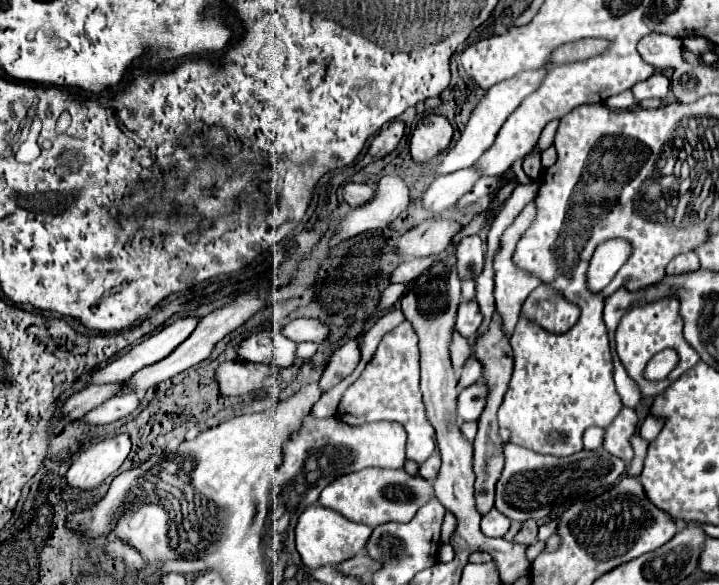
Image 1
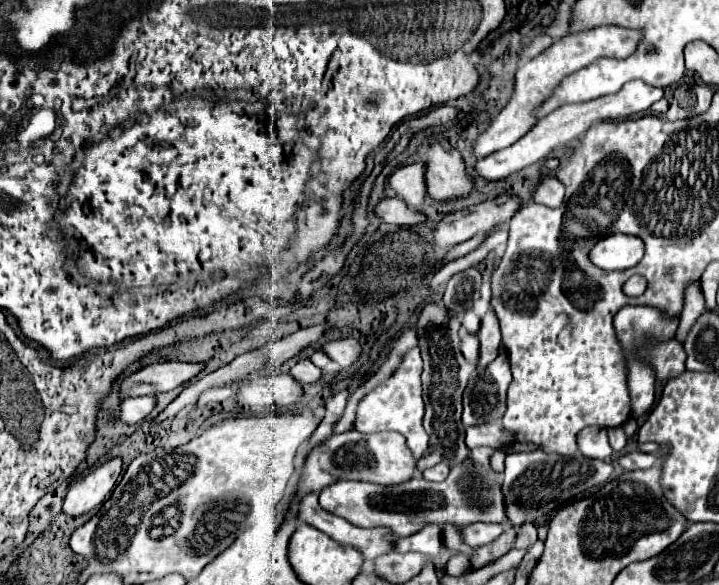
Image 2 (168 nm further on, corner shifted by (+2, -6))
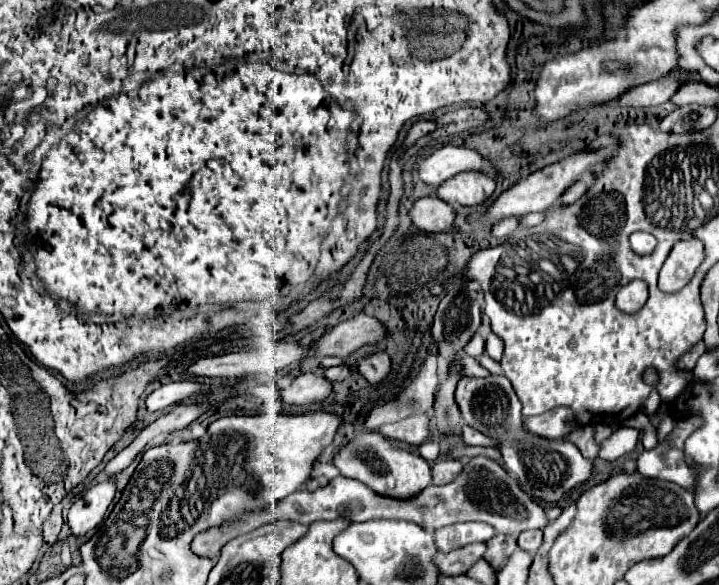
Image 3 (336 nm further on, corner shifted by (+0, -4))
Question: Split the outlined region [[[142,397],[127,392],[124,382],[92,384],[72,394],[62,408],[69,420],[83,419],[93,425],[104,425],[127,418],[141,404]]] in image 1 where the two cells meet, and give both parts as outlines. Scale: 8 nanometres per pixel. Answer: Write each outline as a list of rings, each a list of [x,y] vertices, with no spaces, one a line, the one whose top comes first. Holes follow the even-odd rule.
[[[110,382],[108,384],[92,384],[81,390],[80,393],[72,394],[62,408],[64,417],[69,420],[82,419],[88,412],[98,408],[114,396],[127,392],[124,382]]]
[[[125,392],[122,395],[114,396],[91,412],[88,412],[82,419],[84,422],[93,425],[104,425],[127,418],[141,404],[142,397],[135,392]]]

